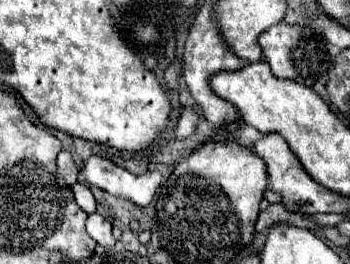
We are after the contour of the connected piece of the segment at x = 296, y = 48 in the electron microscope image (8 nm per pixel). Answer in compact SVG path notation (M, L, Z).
M277 23L259 35L259 45L261 45L263 57L271 65L271 71L275 77L291 79L291 81L297 81L307 87L311 87L315 81L319 81L321 77L327 75L327 67L333 59L331 47L325 41L325 37L305 25Z

